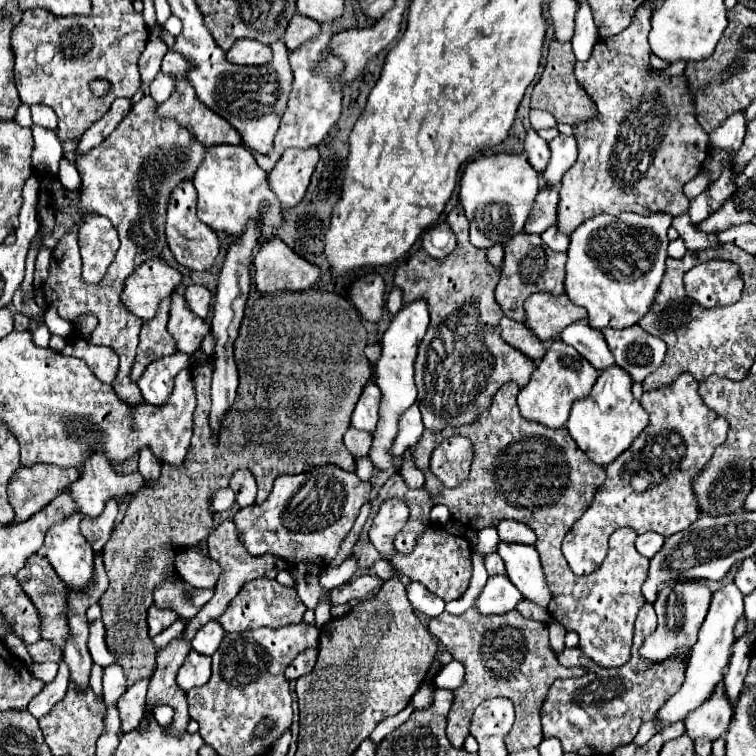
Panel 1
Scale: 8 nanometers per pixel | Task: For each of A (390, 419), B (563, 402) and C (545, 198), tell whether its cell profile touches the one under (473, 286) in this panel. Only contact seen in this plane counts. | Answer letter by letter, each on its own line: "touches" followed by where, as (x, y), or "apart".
A: touches (419, 342)
B: touches (531, 375)
C: apart

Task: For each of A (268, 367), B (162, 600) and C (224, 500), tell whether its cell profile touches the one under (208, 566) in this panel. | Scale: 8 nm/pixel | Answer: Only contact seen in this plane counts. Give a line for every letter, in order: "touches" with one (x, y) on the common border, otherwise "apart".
A: touches (176, 555)
B: touches (193, 585)
C: apart

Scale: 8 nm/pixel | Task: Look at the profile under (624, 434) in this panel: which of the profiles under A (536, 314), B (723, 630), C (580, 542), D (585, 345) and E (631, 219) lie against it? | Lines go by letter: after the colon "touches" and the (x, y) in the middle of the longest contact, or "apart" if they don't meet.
A: apart
B: apart
C: touches (637, 436)
D: touches (607, 368)
E: apart

